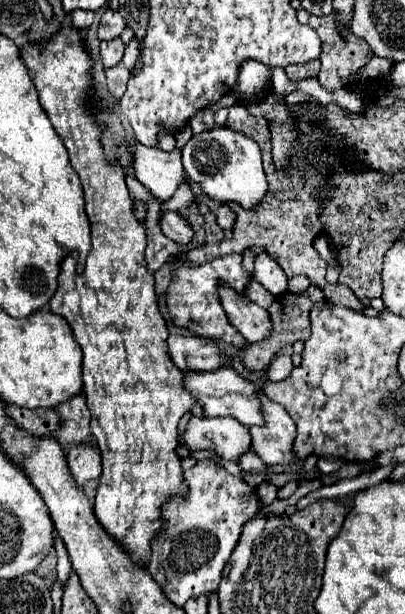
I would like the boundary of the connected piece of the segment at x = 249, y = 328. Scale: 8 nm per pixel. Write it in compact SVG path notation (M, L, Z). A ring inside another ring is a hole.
M220 282L218 296L230 324L244 336L246 342L260 342L270 334L272 324L268 312L258 304L248 302L244 292L236 292L232 286Z

